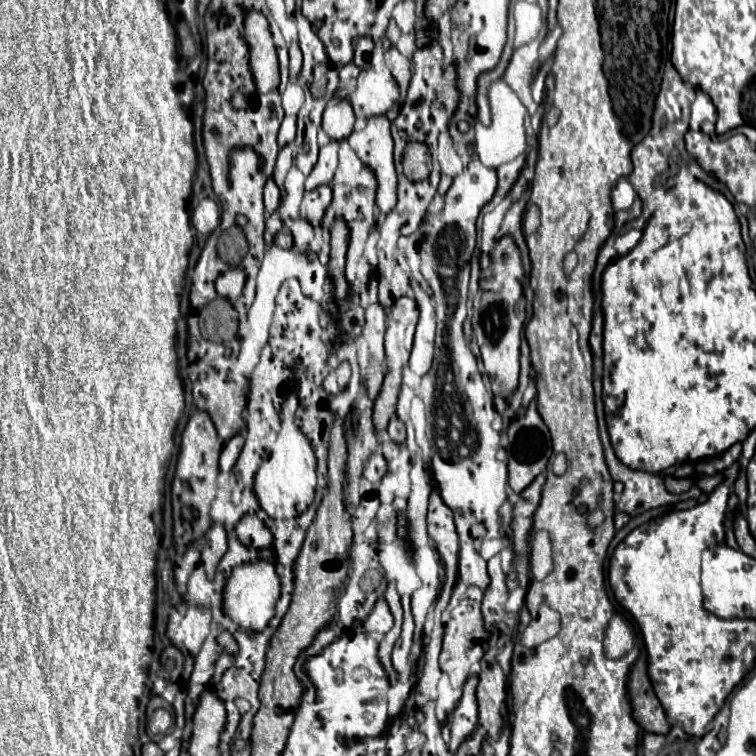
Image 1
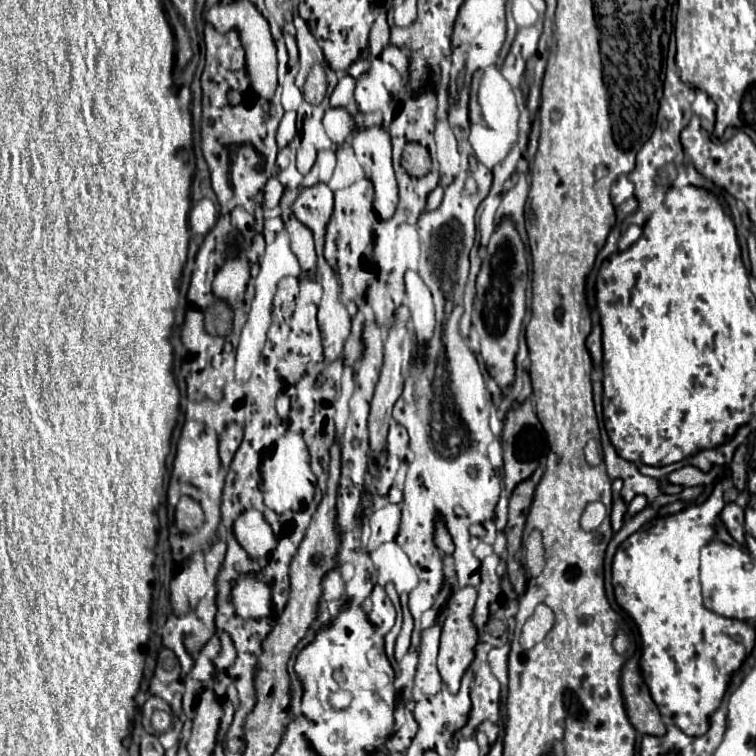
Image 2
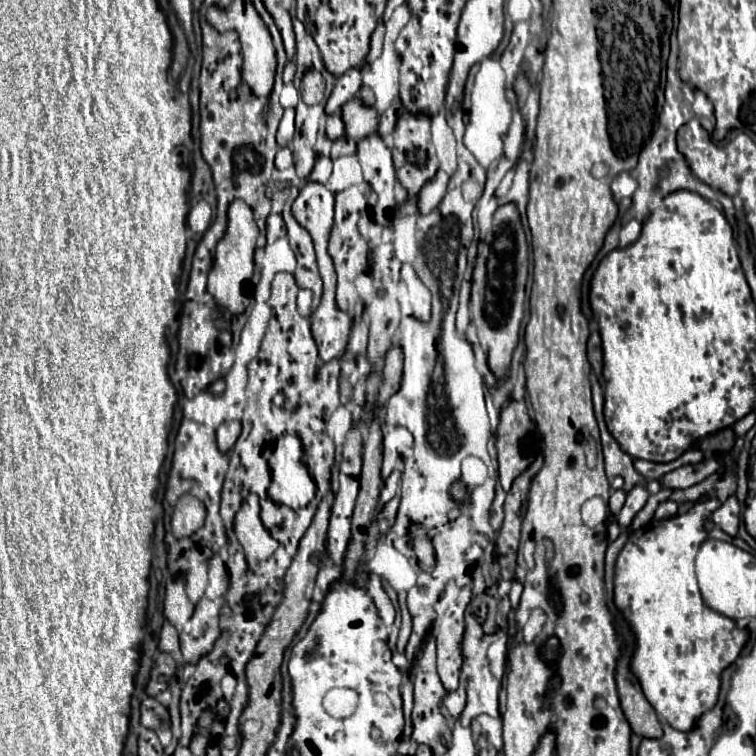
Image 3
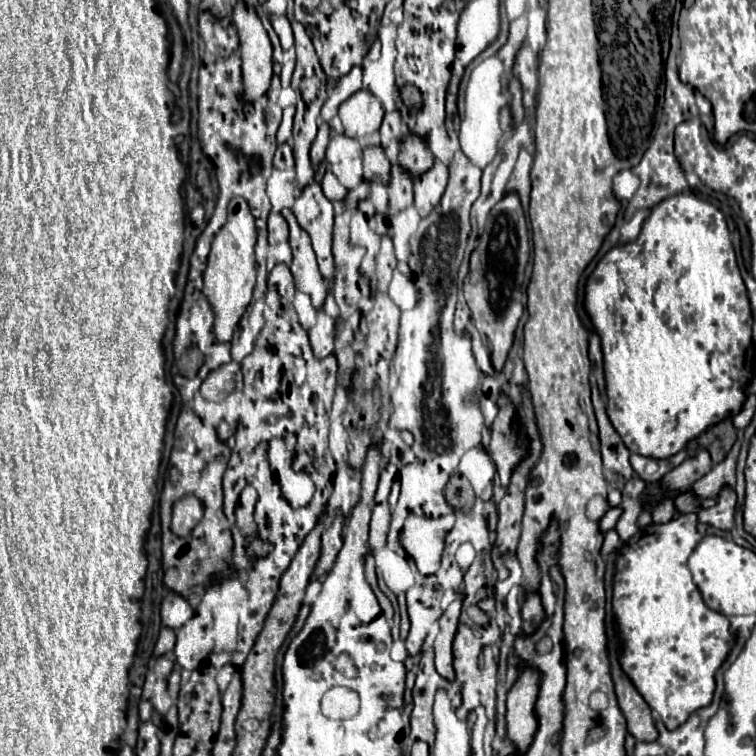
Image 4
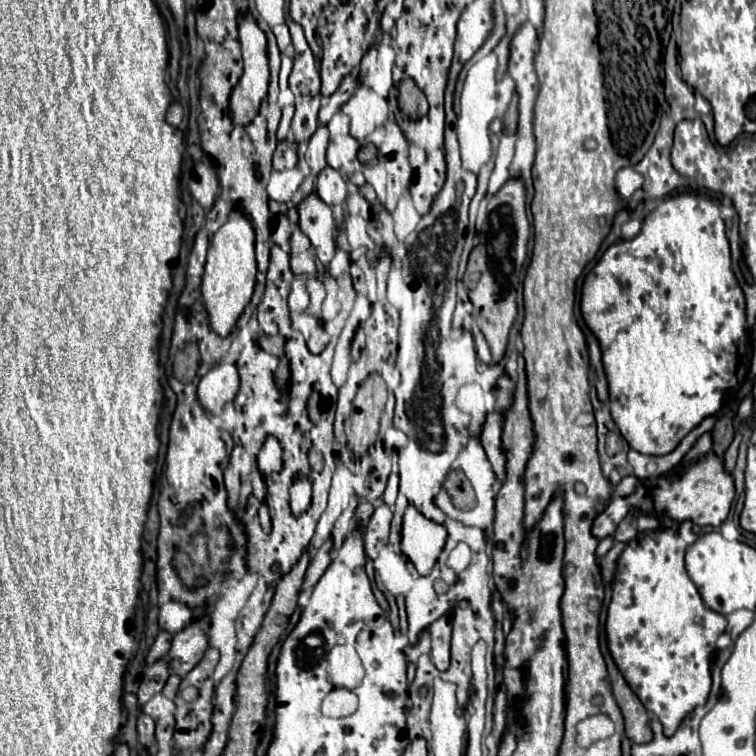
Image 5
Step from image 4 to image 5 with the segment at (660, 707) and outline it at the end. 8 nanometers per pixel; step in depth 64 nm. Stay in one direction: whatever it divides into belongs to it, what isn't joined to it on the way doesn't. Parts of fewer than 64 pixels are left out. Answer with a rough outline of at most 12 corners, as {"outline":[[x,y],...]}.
{"outline":[[692,522],[616,562],[610,654],[672,736],[706,704],[726,616],[684,568]]}

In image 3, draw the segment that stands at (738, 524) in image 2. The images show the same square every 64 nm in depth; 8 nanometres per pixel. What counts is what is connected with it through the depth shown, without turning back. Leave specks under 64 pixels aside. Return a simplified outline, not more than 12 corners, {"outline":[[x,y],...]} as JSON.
{"outline":[[736,496],[710,514],[716,526],[736,536],[740,524],[740,504]]}

